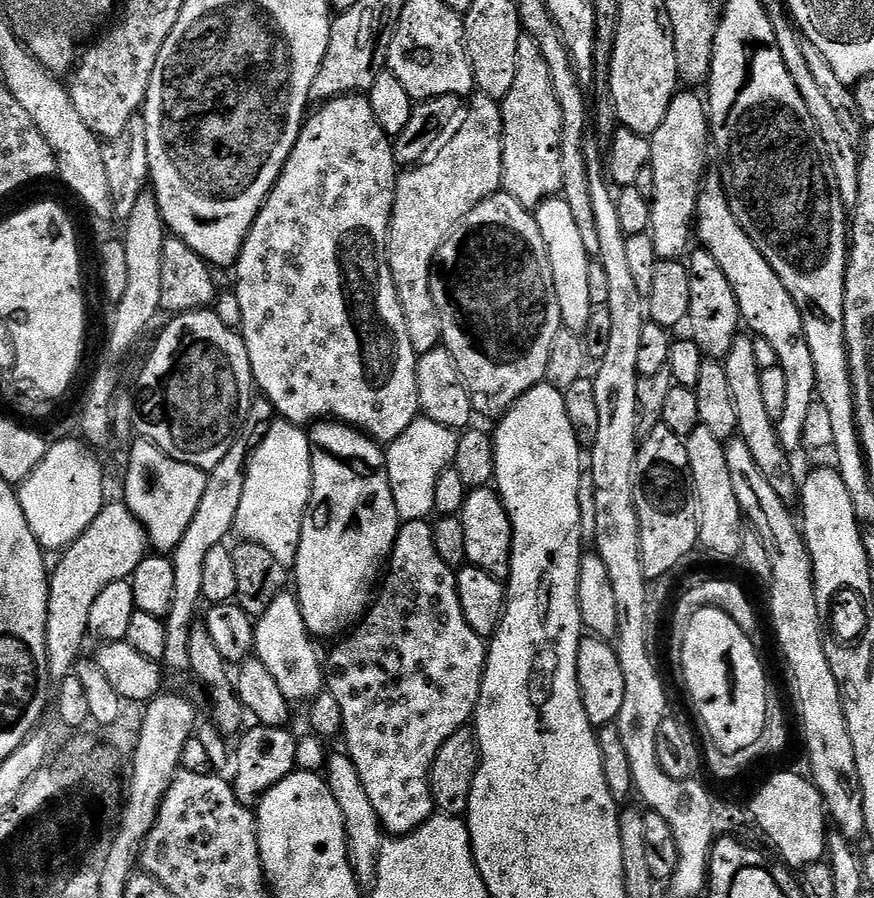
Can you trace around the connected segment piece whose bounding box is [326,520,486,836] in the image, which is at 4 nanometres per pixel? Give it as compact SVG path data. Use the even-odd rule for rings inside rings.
M409 520L401 523L400 533L396 536L392 547L392 555L386 561L382 583L368 611L340 642L341 644L329 656L326 656L326 690L334 696L334 701L338 702L341 711L342 740L348 743L346 754L358 770L358 778L366 790L366 798L370 798L370 806L374 806L374 814L378 814L381 829L392 836L405 836L407 832L413 832L415 828L422 827L434 814L432 791L428 785L430 766L434 762L434 754L438 754L438 746L442 746L442 742L446 742L446 738L450 738L454 730L465 727L473 719L486 655L485 637L474 634L474 630L470 630L462 614L453 569L448 568L446 562L442 562L442 558L438 558L438 552L433 548L432 524L428 520Z

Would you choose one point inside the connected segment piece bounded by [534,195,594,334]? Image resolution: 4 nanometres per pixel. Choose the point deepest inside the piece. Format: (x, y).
(568, 260)

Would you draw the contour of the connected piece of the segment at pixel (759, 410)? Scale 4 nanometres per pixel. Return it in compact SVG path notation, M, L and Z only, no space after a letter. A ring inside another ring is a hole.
M748 334L737 335L736 341L724 355L722 363L726 370L726 379L730 382L730 394L734 394L739 439L744 440L746 446L750 446L750 454L754 454L754 462L758 462L758 470L766 474L766 482L770 482L770 486L774 486L774 490L778 490L780 496L795 497L798 484L797 481L792 481L792 476L788 473L789 453L780 445L780 439L776 437L774 417L768 413L762 399L761 369L758 366L758 357L754 354L753 337Z

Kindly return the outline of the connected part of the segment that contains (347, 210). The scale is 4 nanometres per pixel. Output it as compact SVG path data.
M349 94L346 96L335 96L333 100L323 101L319 105L320 108L316 113L309 115L305 119L298 138L294 142L292 152L288 155L288 160L284 163L284 169L280 172L280 177L276 180L276 184L272 187L272 192L264 200L264 205L260 208L260 212L256 215L256 221L252 223L252 228L248 232L248 237L244 240L244 245L240 251L240 257L236 260L234 271L236 271L236 285L234 291L238 298L239 309L241 311L241 324L238 329L244 338L244 345L248 351L250 358L250 366L252 367L252 378L255 387L258 389L259 395L263 399L272 403L273 413L279 419L288 420L291 424L299 424L301 426L311 425L313 422L319 422L325 418L331 418L337 422L352 425L353 428L359 428L365 436L371 436L373 440L381 445L387 446L398 438L398 434L402 434L402 430L406 430L406 426L410 426L410 422L414 422L421 415L420 399L418 398L418 382L416 381L416 362L418 353L414 350L414 346L410 346L410 336L406 334L406 322L402 314L402 306L398 302L398 290L394 286L392 271L388 266L388 257L386 255L386 241L388 238L388 218L392 213L392 194L396 188L396 177L398 175L398 165L394 154L392 153L392 140L385 136L384 131L378 126L378 122L374 118L374 112L368 102L367 95Z

